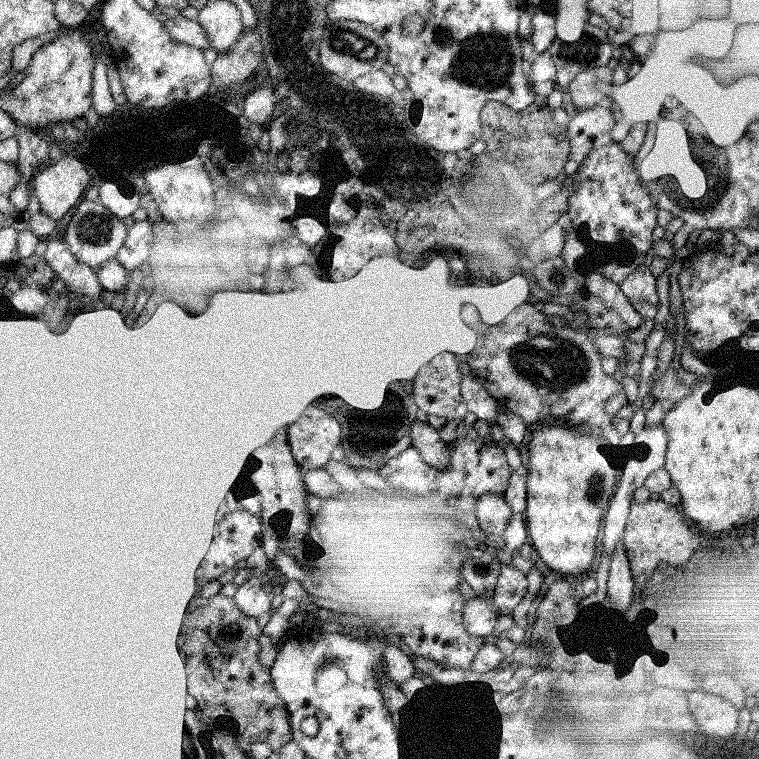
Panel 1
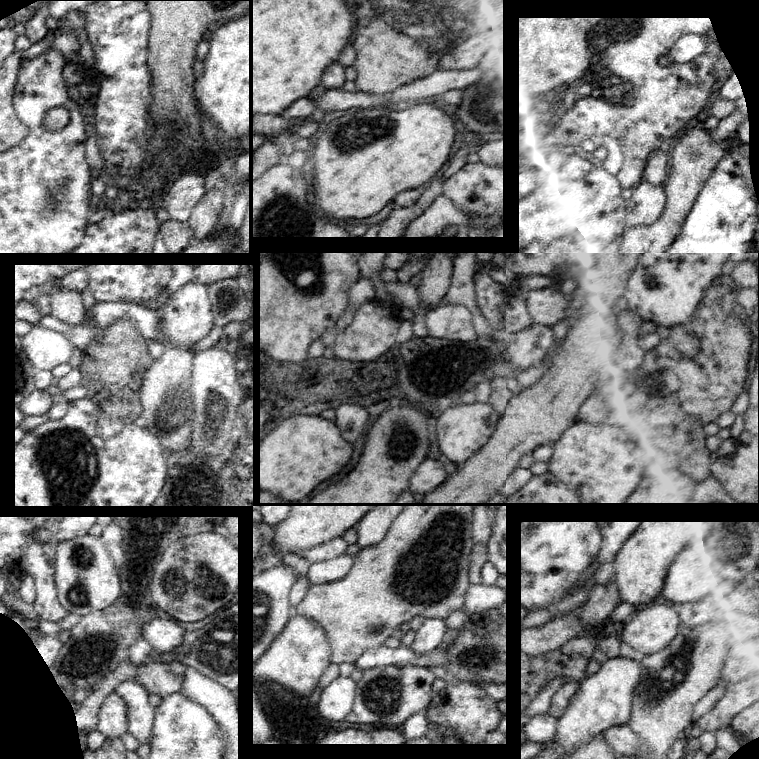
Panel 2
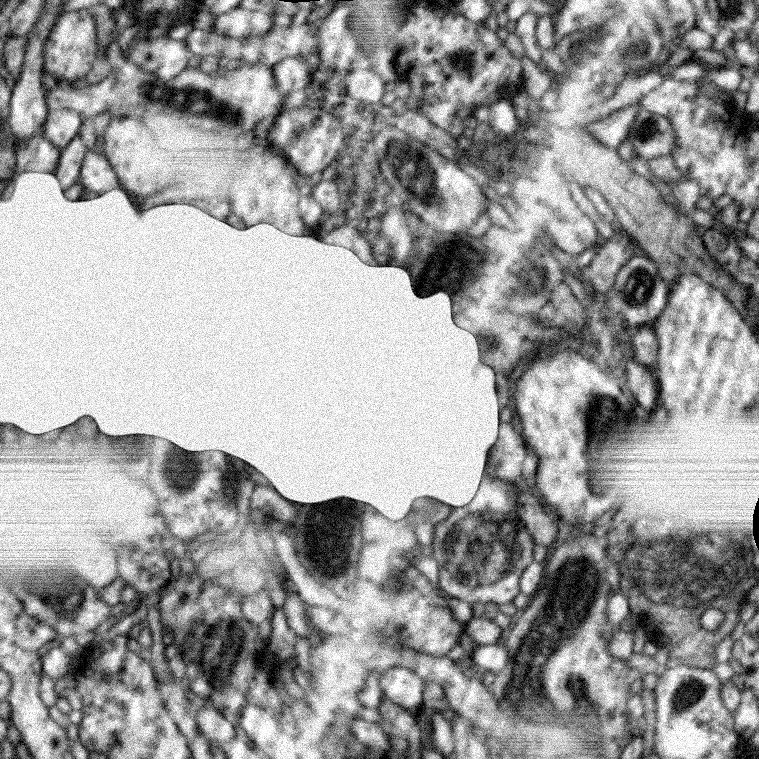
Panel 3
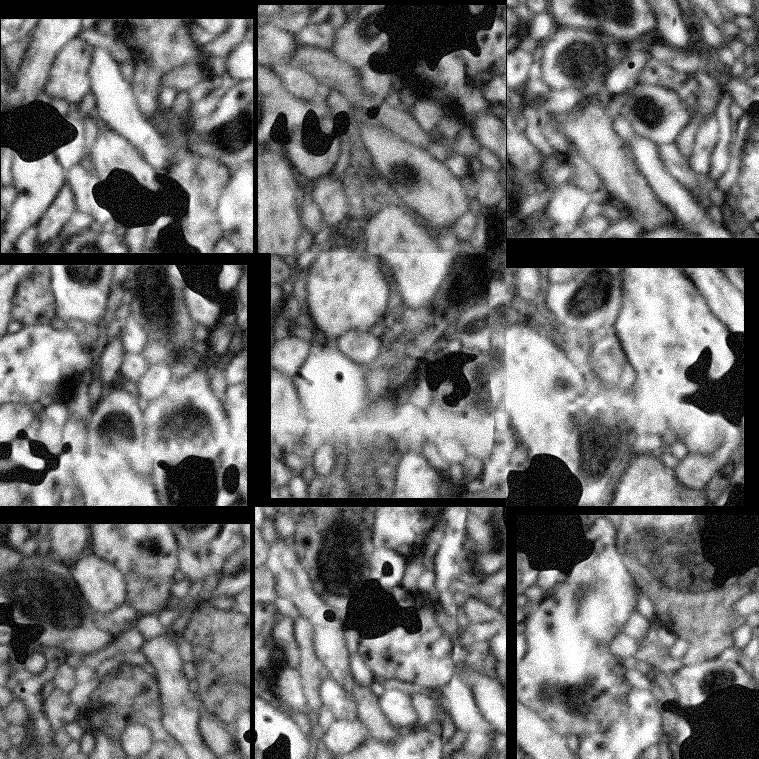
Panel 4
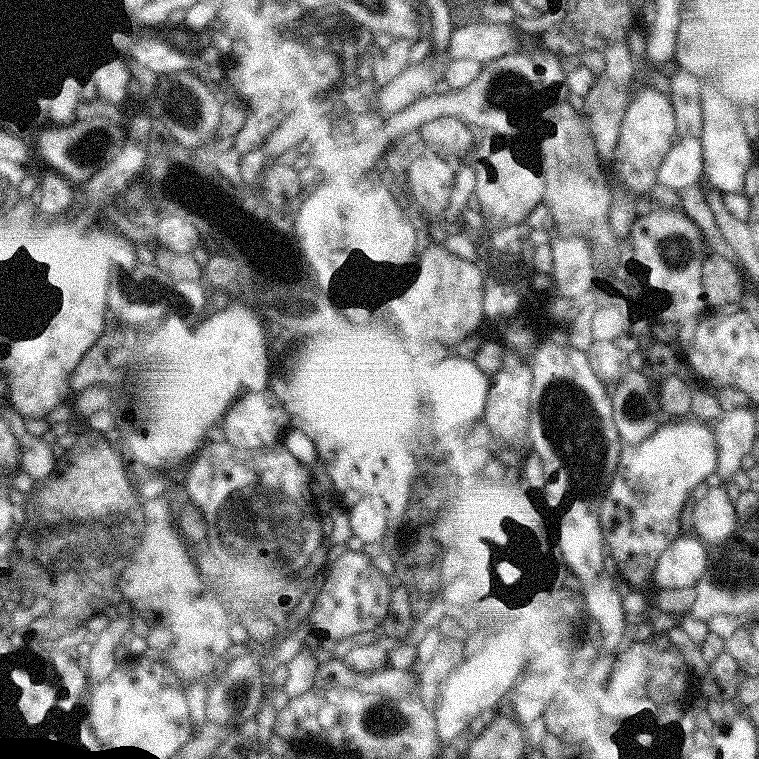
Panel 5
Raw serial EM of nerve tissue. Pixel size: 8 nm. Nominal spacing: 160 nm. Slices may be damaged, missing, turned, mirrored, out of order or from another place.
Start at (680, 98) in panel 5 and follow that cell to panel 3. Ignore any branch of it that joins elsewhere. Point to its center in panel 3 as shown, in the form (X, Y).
(63, 126)

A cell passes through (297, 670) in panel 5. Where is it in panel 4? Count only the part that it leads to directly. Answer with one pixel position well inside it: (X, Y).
(459, 697)

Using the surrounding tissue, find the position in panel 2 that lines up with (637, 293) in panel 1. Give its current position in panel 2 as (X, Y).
(183, 201)

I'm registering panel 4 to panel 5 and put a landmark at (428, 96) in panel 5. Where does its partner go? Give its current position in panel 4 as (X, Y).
(342, 101)

